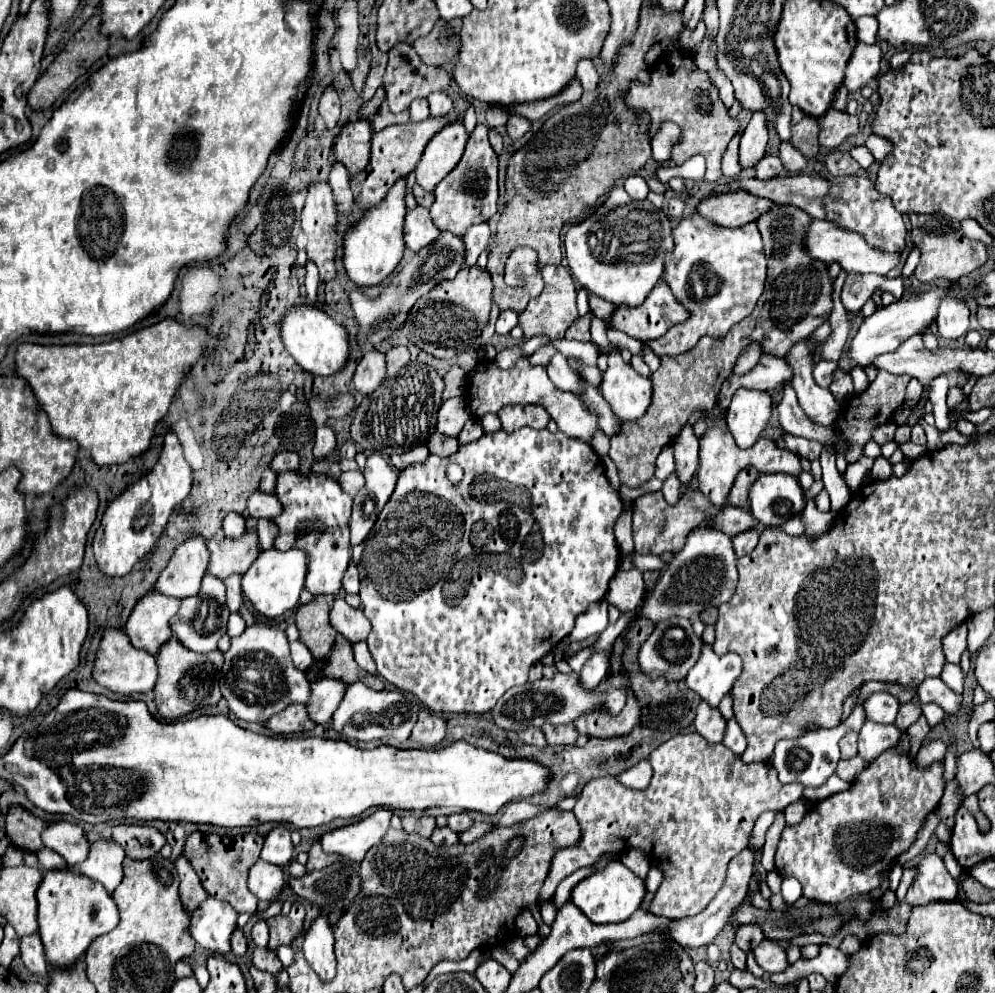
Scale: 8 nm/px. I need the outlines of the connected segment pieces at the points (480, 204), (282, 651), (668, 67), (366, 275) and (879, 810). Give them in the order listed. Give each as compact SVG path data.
M477 125L469 135L465 153L455 169L435 187L435 201L431 205L431 219L439 231L453 231L457 235L465 235L471 225L489 221L497 213L497 153L493 151L487 127Z
M253 625L247 627L243 635L231 639L231 649L225 653L221 693L239 719L265 723L293 703L307 705L311 697L311 681L307 679L307 673L293 665L285 631Z
M673 49L671 53L663 53L653 69L649 69L649 77L649 83L631 81L623 93L623 101L633 117L641 119L643 115L649 115L647 139L651 141L655 133L661 131L663 123L675 123L681 129L681 139L671 147L671 161L683 165L693 155L703 155L707 161L705 181L719 181L721 157L731 137L739 131L739 119L729 115L729 109L719 99L719 91L711 83L707 71L701 71L693 59L683 59L679 49Z
M405 177L399 179L389 189L389 193L385 195L385 199L379 205L367 209L361 223L355 225L353 229L349 229L345 235L345 259L343 259L343 263L345 263L349 279L355 285L377 287L399 265L399 261L403 259L403 249L405 249L403 219L405 219Z
M893 749L881 753L869 769L865 769L849 791L839 791L815 809L811 809L801 823L785 827L775 855L777 873L781 877L795 877L807 899L819 899L821 903L839 903L847 897L869 893L881 885L881 873L893 857L901 855L913 841L923 819L939 805L943 795L943 765L931 765L921 771L907 755L897 755Z

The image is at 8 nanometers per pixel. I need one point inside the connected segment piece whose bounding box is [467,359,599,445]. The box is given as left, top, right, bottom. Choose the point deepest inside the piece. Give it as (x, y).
(488, 389)

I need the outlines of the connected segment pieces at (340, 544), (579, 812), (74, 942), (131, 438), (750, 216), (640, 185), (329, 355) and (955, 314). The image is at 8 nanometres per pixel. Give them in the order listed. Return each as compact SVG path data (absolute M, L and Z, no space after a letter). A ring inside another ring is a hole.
M297 471L281 473L277 479L275 495L283 503L281 517L275 519L279 527L279 537L275 547L279 551L301 549L309 555L309 571L305 589L313 595L337 595L341 591L341 579L351 561L349 543L349 517L351 517L351 497L339 489L339 483L327 477L301 479Z
M697 733L675 735L649 757L655 757L655 767L645 791L629 789L613 775L583 787L573 809L583 837L575 849L555 853L539 903L551 899L567 875L593 865L599 855L637 847L665 875L649 911L661 917L699 915L721 891L729 861L749 845L757 817L767 809L785 809L803 793L801 785L783 785L771 763L747 765L725 745L707 745Z
M47 871L43 875L39 893L39 937L45 947L47 965L53 969L71 969L79 963L87 947L101 935L113 931L119 923L119 913L107 891L71 871Z
M167 317L157 325L135 331L123 339L101 345L37 345L23 343L17 349L17 375L25 377L35 397L49 415L53 431L63 439L75 439L87 449L97 465L119 465L147 451L155 425L167 415L187 371L201 359L209 359L217 349L219 337L191 337L191 327Z
M723 193L723 195L709 195L697 205L697 213L721 227L741 227L749 221L755 221L761 213L765 213L773 203L745 193Z
M631 175L625 179L625 191L633 197L633 199L645 199L649 193L649 187L645 183L643 177L639 175Z
M297 305L289 309L289 313L281 323L281 337L285 349L297 361L297 365L307 373L329 377L343 371L351 361L351 345L347 329L333 317L329 317L323 309L311 305Z
M947 295L939 305L939 315L937 315L939 335L943 339L963 337L969 329L969 315L971 315L969 307L961 299Z

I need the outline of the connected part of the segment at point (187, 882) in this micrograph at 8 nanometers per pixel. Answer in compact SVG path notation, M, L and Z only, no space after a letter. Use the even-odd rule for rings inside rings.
M179 857L175 861L181 885L179 885L179 897L181 897L181 905L183 909L191 915L209 895L199 887L199 877L195 877L195 871L191 869L191 865L187 865L185 857Z

